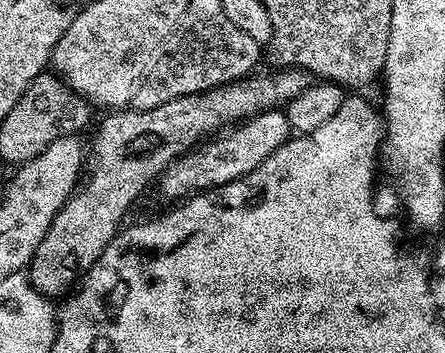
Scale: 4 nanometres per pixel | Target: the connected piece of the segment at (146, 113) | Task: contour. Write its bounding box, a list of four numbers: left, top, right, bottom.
[29,68,313,298]

